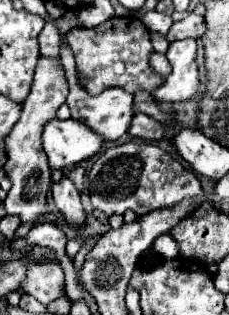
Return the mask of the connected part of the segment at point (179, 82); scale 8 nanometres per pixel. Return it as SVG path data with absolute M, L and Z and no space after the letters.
M184 39L170 43L170 49L166 53L168 61L172 63L172 73L166 77L166 85L156 89L152 95L156 101L166 103L180 103L188 101L196 95L200 87L198 69L196 69L196 41Z

